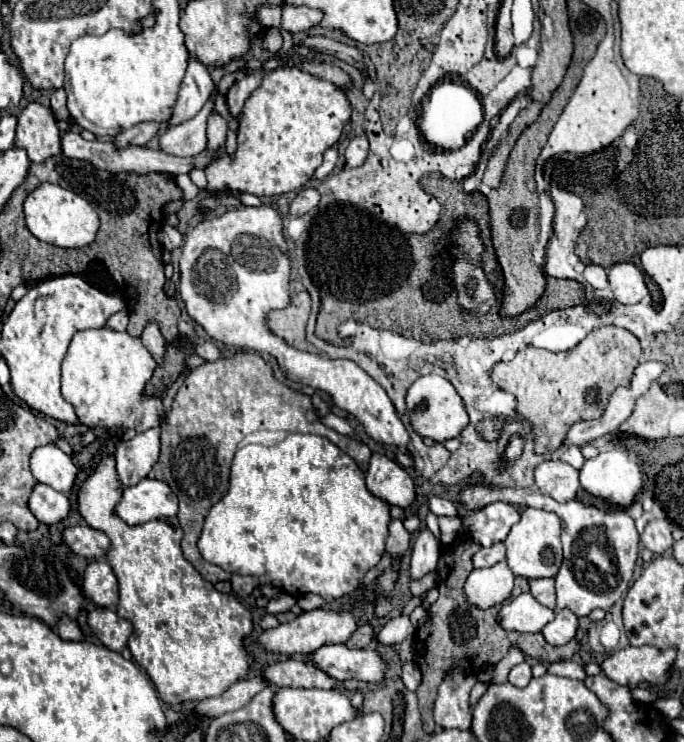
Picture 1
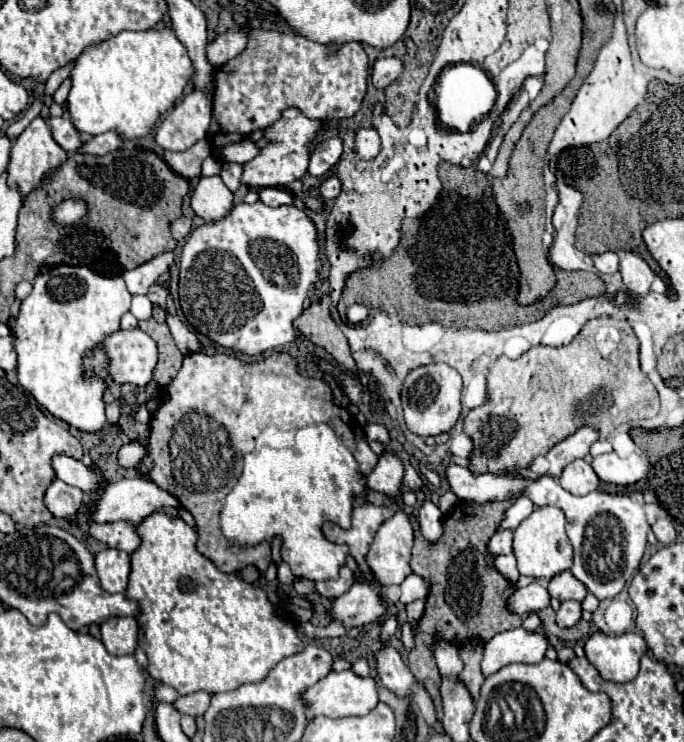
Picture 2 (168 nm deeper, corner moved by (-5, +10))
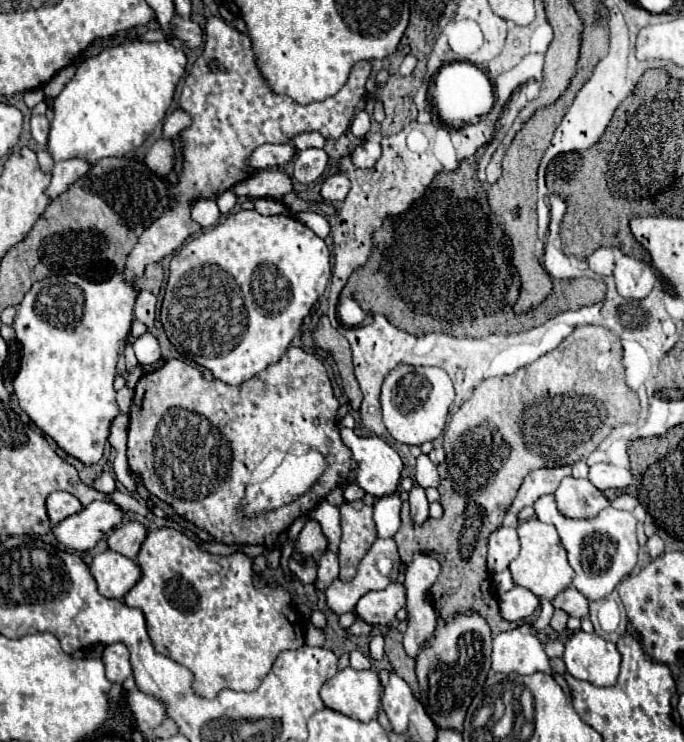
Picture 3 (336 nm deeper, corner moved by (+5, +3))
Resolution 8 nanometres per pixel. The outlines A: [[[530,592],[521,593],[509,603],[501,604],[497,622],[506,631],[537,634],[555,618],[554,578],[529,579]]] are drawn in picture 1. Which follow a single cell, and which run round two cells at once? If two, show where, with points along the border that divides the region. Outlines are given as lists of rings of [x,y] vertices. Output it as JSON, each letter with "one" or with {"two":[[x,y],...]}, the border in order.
{"A":{"two":[[530,592],[541,604],[552,609]]}}

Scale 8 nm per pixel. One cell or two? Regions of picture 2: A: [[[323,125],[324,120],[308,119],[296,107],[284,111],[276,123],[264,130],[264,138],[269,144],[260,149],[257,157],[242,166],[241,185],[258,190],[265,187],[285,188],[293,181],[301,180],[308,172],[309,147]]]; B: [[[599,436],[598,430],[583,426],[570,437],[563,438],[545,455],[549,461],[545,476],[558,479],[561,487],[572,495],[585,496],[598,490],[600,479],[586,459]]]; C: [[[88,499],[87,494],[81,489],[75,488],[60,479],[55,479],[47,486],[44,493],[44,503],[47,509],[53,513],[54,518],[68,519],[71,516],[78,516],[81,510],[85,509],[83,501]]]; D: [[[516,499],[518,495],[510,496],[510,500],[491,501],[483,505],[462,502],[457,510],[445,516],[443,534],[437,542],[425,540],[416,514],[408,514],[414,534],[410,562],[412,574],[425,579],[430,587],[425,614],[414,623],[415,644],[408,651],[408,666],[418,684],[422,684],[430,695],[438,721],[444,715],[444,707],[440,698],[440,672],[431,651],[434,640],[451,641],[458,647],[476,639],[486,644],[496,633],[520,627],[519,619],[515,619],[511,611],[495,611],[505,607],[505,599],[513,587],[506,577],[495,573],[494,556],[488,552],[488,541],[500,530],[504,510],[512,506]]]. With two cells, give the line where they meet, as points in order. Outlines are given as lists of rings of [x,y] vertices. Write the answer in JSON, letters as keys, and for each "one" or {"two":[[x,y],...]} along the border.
{"A":"one","B":{"two":[[585,459],[577,458],[572,461],[557,478]]},"C":"one","D":"one"}

